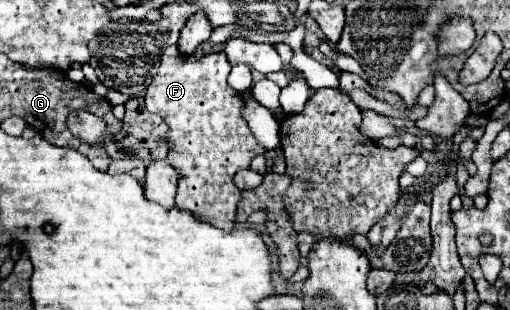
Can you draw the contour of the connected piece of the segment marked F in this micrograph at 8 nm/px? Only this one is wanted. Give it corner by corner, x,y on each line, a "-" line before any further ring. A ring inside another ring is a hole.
169,46
161,54
161,66
153,82
147,86
145,94
145,106
149,112
159,114
167,126
167,144
169,144
169,156
167,162
177,170
179,174
179,190
177,190
177,208
189,210
197,214
199,218
211,222
217,228
235,228
235,214
237,204
241,202
241,190
233,184
235,172
249,168
253,156
263,154
265,148
255,140
251,134
247,120
241,116
243,100
241,96
229,86
227,76
231,72
231,62
225,52
219,54
205,54
201,58
189,56
181,58
175,46

